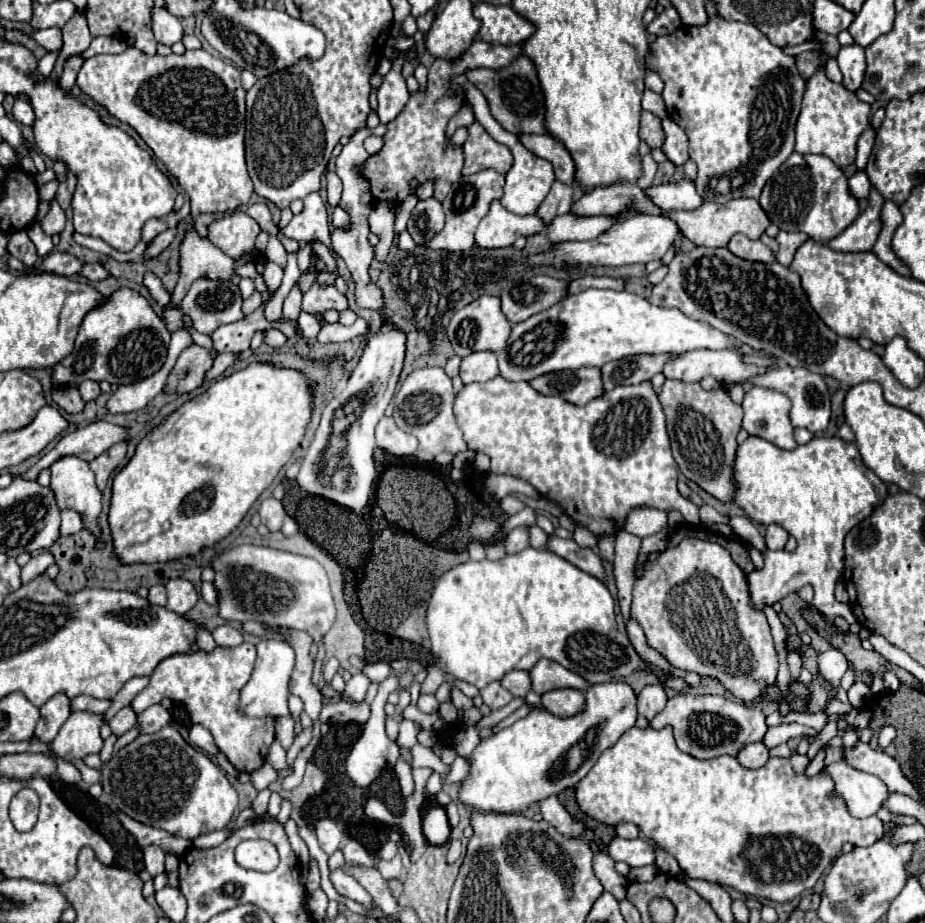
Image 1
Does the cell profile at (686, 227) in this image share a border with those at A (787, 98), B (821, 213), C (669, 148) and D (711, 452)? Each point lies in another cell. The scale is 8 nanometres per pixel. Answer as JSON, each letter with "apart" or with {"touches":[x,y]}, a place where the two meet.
{"A":{"touches":[730,200]},"B":{"touches":[764,211]},"C":"apart","D":"apart"}

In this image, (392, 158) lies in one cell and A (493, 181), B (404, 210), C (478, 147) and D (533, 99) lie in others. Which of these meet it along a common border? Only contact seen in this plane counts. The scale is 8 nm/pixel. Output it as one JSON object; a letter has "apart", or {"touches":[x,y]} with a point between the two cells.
{"A":{"touches":[450,188]},"B":{"touches":[405,197]},"C":{"touches":[463,160]},"D":{"touches":[492,68]}}

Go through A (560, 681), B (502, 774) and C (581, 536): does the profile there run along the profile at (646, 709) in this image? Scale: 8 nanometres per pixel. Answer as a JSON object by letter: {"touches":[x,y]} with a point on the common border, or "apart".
{"A":"apart","B":{"touches":[636,705]},"C":"apart"}

